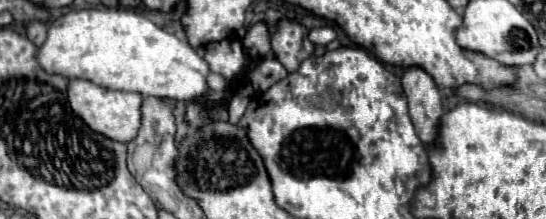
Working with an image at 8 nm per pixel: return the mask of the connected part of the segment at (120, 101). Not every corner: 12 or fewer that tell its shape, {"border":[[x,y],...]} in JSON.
{"border":[[68,82],[68,102],[94,132],[138,134],[142,96]]}

